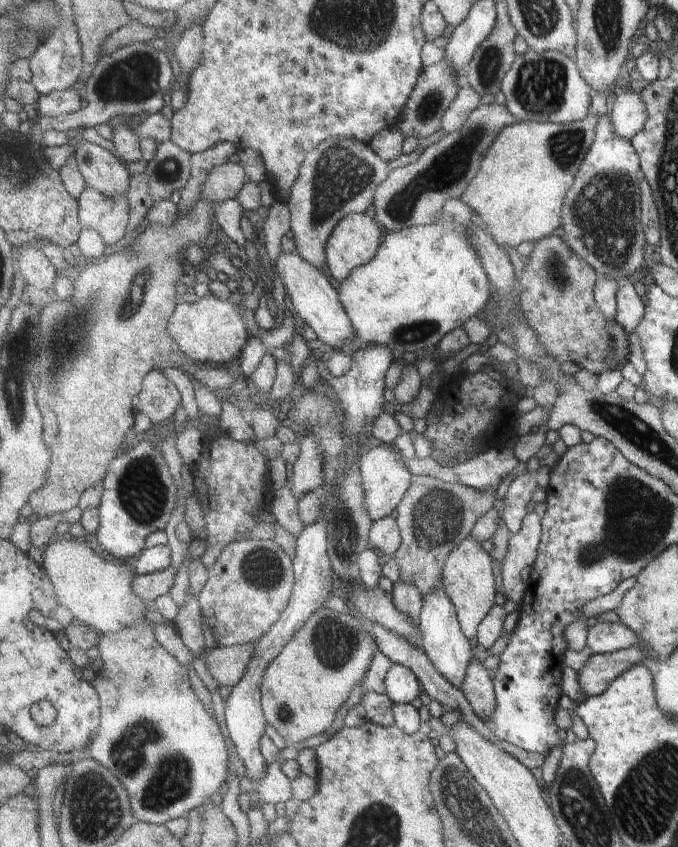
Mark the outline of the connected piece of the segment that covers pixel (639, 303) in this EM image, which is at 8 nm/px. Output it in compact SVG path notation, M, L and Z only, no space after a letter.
M628 279L619 286L617 291L617 316L616 319L628 330L629 334L633 333L635 327L645 314L646 304L641 300Z

